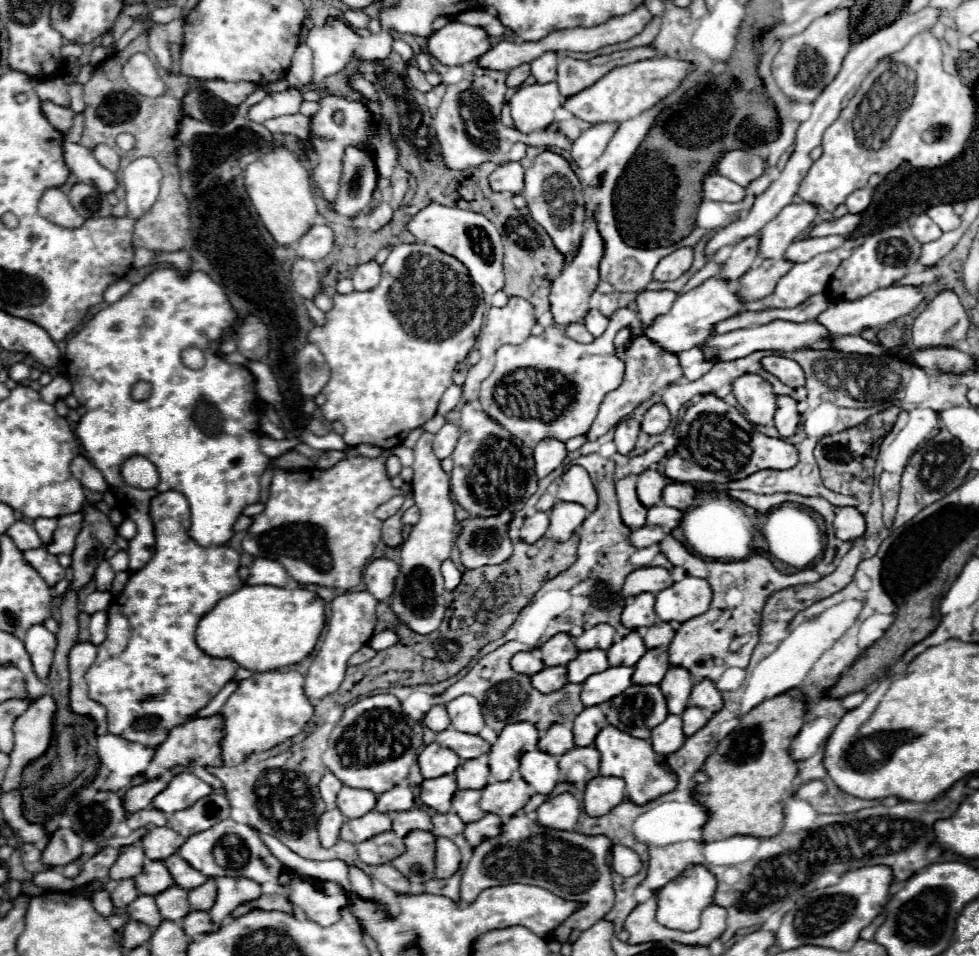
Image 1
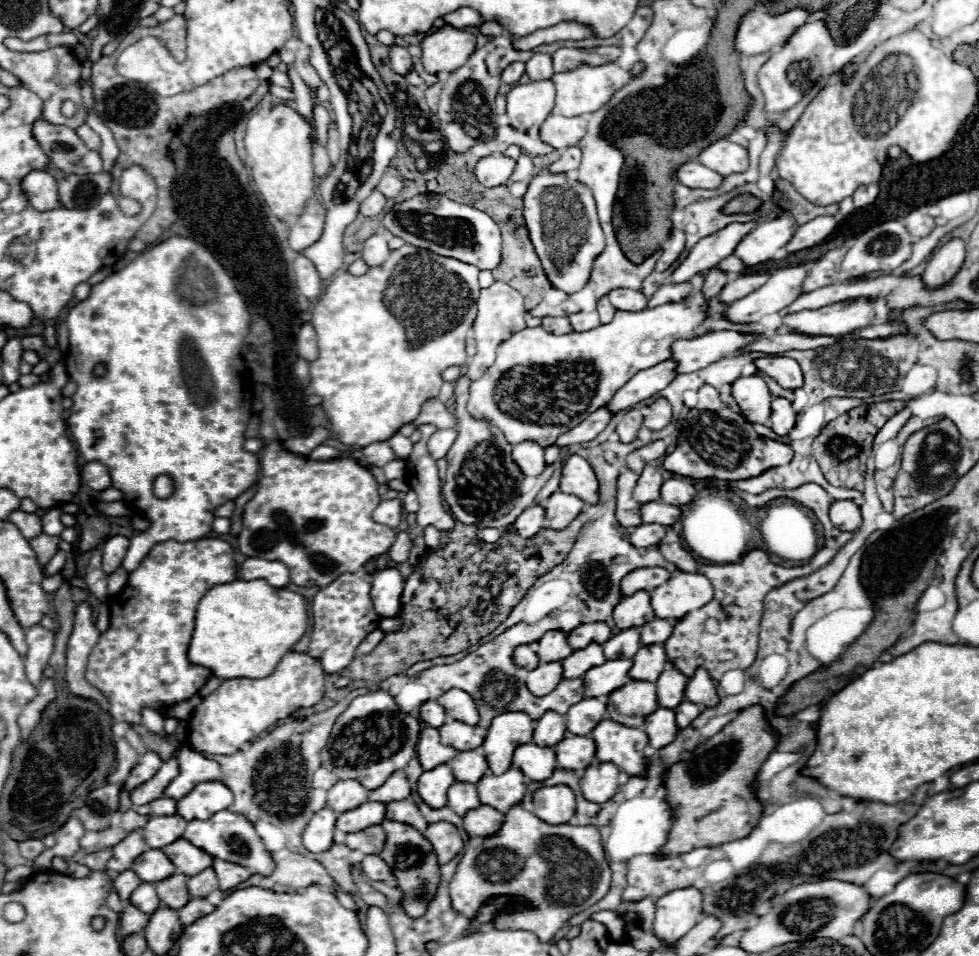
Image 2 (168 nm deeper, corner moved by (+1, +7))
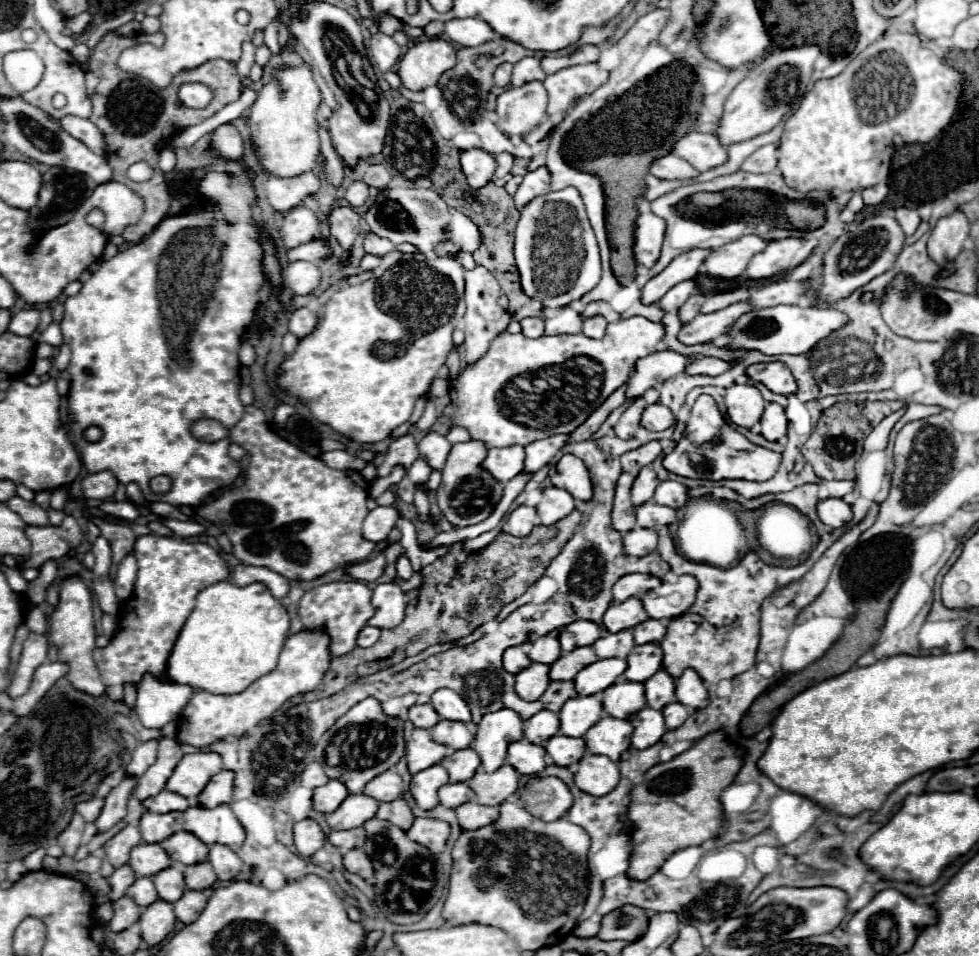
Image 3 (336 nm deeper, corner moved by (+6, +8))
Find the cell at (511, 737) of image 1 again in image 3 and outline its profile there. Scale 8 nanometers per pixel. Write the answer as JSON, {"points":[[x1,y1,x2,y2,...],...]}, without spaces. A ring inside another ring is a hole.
{"points":[[504,708,482,716,470,748,478,752,482,770,494,772,504,764,508,744,516,740,522,740,522,718,514,710]]}

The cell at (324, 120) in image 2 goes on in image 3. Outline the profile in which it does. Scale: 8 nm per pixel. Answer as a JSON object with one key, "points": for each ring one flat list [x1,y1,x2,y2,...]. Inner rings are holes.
{"points":[[320,128,320,136,322,136,322,156,326,160,324,180,332,186,340,186,342,180,344,180,344,168,342,168,340,156,336,154,336,150,332,146,332,140,330,140,330,134,324,128]]}

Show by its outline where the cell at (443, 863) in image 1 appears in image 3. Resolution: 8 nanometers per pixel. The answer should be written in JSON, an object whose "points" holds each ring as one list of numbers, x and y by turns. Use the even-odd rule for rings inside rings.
{"points":[[416,818,406,836,422,846,426,846,430,852,440,854,446,846,450,834,450,826,436,818]]}

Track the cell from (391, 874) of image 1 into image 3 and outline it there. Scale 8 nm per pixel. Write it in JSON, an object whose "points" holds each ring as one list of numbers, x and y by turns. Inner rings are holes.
{"points":[[354,848,354,850,348,850,342,858,344,858,344,868,346,868,348,872,358,874,358,876,362,876,364,880,368,880,368,878,374,876,374,868,372,868,370,858,366,856,366,852]]}

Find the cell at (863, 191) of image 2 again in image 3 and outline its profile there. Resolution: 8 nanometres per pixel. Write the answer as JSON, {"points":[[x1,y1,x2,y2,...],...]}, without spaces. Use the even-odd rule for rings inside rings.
{"points":[[882,182,882,184,876,184,876,186,866,188,866,190,862,192,862,198,864,198,866,204,876,206,876,204,880,204,880,202,886,198,886,194,888,194,888,184]]}

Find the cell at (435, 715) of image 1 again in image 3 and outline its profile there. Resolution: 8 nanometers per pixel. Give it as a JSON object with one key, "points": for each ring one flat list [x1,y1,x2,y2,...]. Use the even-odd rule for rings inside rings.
{"points":[[430,704,412,706,408,718,410,718,410,722,412,722,416,728,432,728,434,724,440,722,438,712,434,712,434,708,432,708]]}

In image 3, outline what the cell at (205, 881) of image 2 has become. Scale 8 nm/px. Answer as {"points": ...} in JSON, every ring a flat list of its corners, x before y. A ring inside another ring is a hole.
{"points":[[200,862,192,866,184,866,184,880,186,880,186,888,190,890,206,890,212,888,218,878,210,862]]}

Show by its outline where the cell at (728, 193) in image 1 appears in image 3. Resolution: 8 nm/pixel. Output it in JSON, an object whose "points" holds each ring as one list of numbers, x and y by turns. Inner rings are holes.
{"points":[[668,154,662,158,656,158,650,164,650,174,656,178,666,178,666,180,674,180,674,178,692,178,698,172,694,172,694,168,690,168,690,164,686,164,686,160]]}

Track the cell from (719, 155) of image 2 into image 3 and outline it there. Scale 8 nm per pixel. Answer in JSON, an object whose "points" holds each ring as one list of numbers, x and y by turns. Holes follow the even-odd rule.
{"points":[[698,130,686,132,674,146,672,154,684,158,698,172,706,172,728,160,728,150,714,140,714,134,702,134]]}

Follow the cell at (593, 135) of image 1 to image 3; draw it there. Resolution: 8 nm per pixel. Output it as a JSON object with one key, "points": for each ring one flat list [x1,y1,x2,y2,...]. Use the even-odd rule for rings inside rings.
{"points":[[538,168,534,172,528,172,524,176,522,186,518,188,518,192,514,194,514,204,518,210,522,210,528,202,532,202,536,196,546,194,548,192,548,184,550,184,550,176,546,176,546,168]]}

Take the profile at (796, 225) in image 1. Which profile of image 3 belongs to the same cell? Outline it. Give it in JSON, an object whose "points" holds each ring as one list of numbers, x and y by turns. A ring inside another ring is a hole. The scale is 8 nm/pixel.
{"points":[[744,236,736,242,724,244,708,254,704,260,704,272,716,280,734,280,744,270,750,258,766,248,766,240,758,236]]}

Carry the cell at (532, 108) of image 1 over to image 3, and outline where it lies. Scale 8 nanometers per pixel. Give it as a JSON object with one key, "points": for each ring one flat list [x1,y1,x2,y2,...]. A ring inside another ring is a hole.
{"points":[[528,82,520,88,510,86,496,100,498,128,508,136,524,136,540,124,546,114,546,88,542,82]]}

